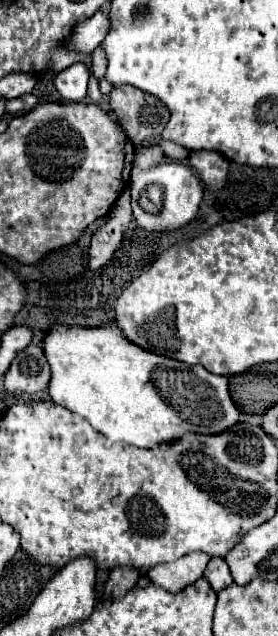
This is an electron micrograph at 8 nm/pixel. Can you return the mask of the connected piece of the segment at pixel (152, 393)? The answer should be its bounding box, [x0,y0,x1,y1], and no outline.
[42,321,240,447]

